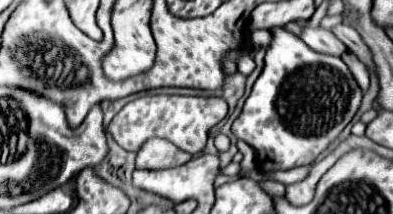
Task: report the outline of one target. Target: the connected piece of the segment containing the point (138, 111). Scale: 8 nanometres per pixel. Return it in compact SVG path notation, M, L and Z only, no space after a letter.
M146 94L128 102L106 130L116 144L130 152L138 152L140 146L150 138L166 138L178 148L198 154L206 146L210 128L224 118L226 101L222 97Z

